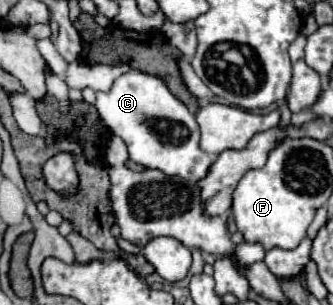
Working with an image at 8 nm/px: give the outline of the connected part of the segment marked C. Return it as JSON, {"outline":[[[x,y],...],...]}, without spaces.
{"outline":[[[129,69],[115,79],[109,91],[97,93],[95,107],[109,131],[125,141],[135,163],[189,181],[199,181],[207,175],[213,157],[199,149],[199,125],[193,113],[171,95],[159,77]]]}

